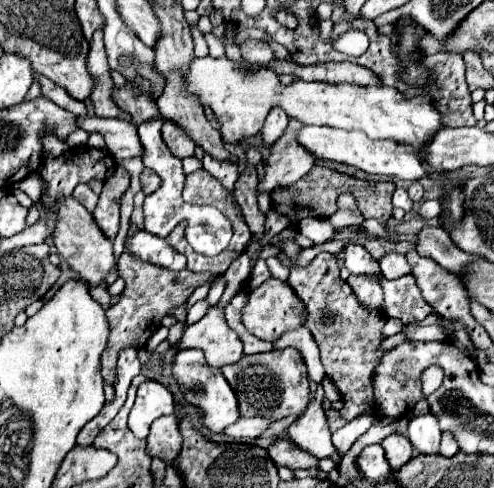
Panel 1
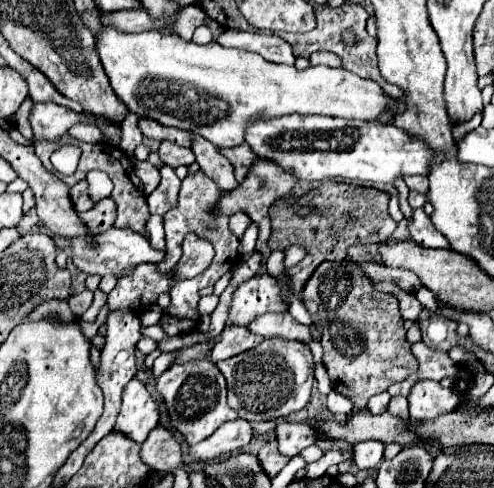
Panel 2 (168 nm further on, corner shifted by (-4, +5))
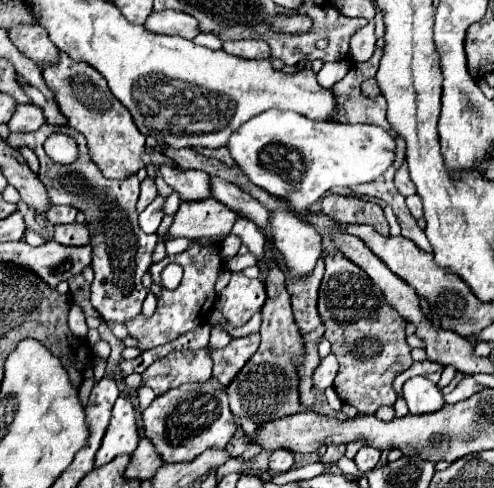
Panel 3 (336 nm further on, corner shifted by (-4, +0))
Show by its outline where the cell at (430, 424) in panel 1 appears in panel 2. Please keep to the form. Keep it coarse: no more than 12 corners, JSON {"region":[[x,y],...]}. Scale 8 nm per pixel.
{"region":[[418,381],[408,393],[410,419],[432,421],[462,397],[438,381]]}

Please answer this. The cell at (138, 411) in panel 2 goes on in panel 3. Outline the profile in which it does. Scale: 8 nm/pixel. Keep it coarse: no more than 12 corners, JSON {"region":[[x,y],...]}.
{"region":[[120,396],[96,466],[132,454],[142,434],[136,408]]}

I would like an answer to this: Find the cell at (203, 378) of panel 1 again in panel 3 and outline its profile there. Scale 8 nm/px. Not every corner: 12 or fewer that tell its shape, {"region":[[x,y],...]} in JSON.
{"region":[[188,382],[152,400],[144,434],[188,462],[236,432],[224,386]]}

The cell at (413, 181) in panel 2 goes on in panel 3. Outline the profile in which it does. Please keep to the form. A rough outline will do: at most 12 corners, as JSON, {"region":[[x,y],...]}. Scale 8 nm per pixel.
{"region":[[406,164],[396,172],[394,184],[402,196],[416,194]]}

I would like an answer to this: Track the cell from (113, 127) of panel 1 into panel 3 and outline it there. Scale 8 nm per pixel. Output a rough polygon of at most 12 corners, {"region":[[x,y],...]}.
{"region":[[20,104],[8,122],[12,132],[34,132],[46,124],[44,110]]}

